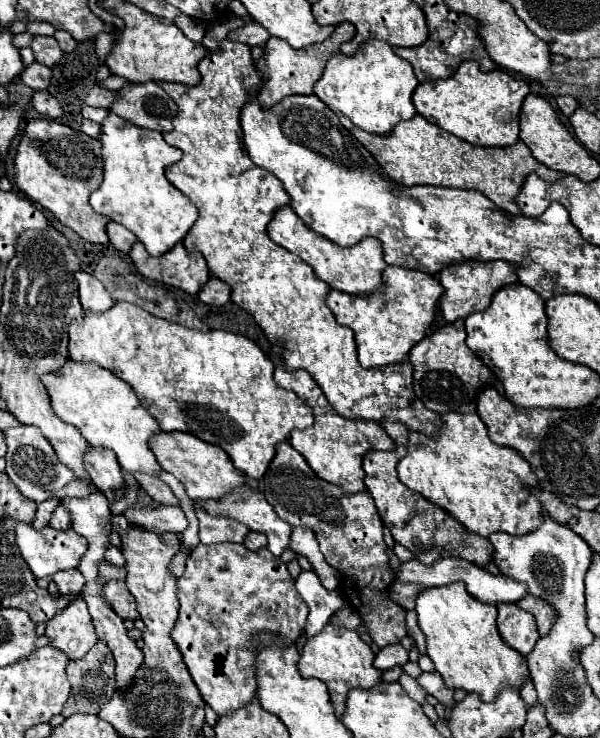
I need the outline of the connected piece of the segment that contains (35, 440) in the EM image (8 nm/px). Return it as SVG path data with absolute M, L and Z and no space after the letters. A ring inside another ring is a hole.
M19 425L15 429L5 431L5 439L7 439L7 447L9 447L7 455L5 455L5 461L7 461L5 473L9 475L13 485L21 491L21 495L25 495L27 499L31 499L35 503L41 503L51 497L57 497L57 499L67 499L67 497L79 499L81 497L83 499L85 495L89 495L89 491L97 489L97 487L89 485L89 481L77 479L73 475L73 471L69 471L69 467L65 467L57 459L51 443L41 435L41 431L37 427Z

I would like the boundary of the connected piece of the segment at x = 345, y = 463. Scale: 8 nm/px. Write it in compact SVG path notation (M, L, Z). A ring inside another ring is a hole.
M273 347L273 361L275 361L275 381L287 389L287 391L293 391L299 395L299 399L303 399L311 409L313 409L313 415L315 415L315 425L307 427L307 429L295 429L289 437L289 443L293 445L293 449L297 449L305 461L309 463L309 467L315 471L317 477L321 477L323 481L329 481L333 485L339 485L345 493L359 493L365 489L365 483L363 483L363 477L365 477L365 471L361 467L361 461L363 461L363 455L371 449L395 449L395 443L393 439L385 433L385 429L379 425L379 423L367 423L367 421L349 421L345 417L339 417L333 407L329 405L329 401L325 399L323 391L319 389L319 385L311 379L311 375L303 369L297 369L297 371L285 371L283 367L283 361L279 361L277 353L279 353L279 347Z

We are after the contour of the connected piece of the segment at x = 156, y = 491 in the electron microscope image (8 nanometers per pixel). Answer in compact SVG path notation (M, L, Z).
M136 472L135 479L143 489L158 503L165 505L179 505L178 498L173 494L167 484L157 477Z

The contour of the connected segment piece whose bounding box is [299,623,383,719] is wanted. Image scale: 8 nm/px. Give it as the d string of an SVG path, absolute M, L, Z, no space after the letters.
M327 623L319 635L307 639L303 655L299 659L299 671L303 677L321 679L327 685L337 719L341 719L341 715L345 711L345 703L347 703L347 693L353 687L373 689L377 683L381 683L381 675L383 675L381 671L377 671L373 667L373 651L359 637L359 633L343 629L343 627L337 633L337 629L331 623Z

